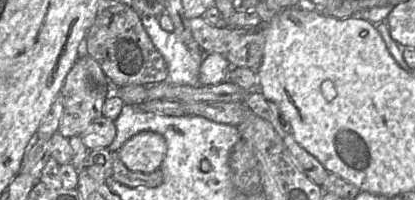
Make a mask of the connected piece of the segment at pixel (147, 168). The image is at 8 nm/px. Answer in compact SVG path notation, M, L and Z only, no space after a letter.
M145 131L128 139L118 150L118 156L130 171L152 173L160 168L166 150L161 134Z

